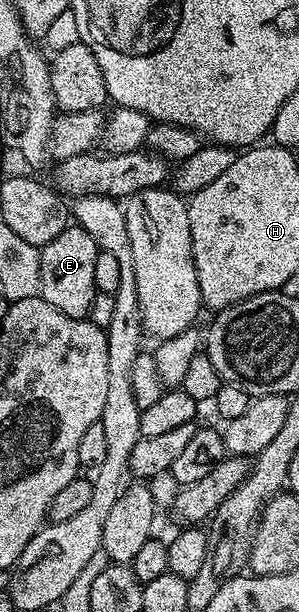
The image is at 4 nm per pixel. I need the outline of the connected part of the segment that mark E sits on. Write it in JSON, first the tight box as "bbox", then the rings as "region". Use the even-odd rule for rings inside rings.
{"bbox":[40,223,100,318],"region":[[[71,223],[64,231],[60,231],[60,235],[56,235],[56,239],[52,239],[52,243],[41,246],[40,252],[42,255],[40,259],[40,287],[42,288],[40,296],[48,303],[52,303],[52,307],[56,307],[56,311],[64,311],[64,315],[89,318],[92,299],[96,292],[94,287],[96,255],[100,252],[92,235],[88,235],[88,231],[84,231],[76,223]]]}

